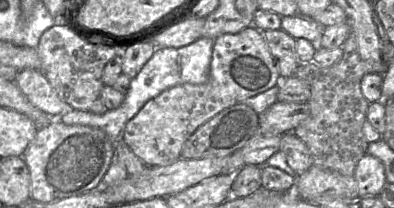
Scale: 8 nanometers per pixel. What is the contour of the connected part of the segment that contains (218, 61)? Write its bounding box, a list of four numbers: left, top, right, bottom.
[123,26,280,166]

